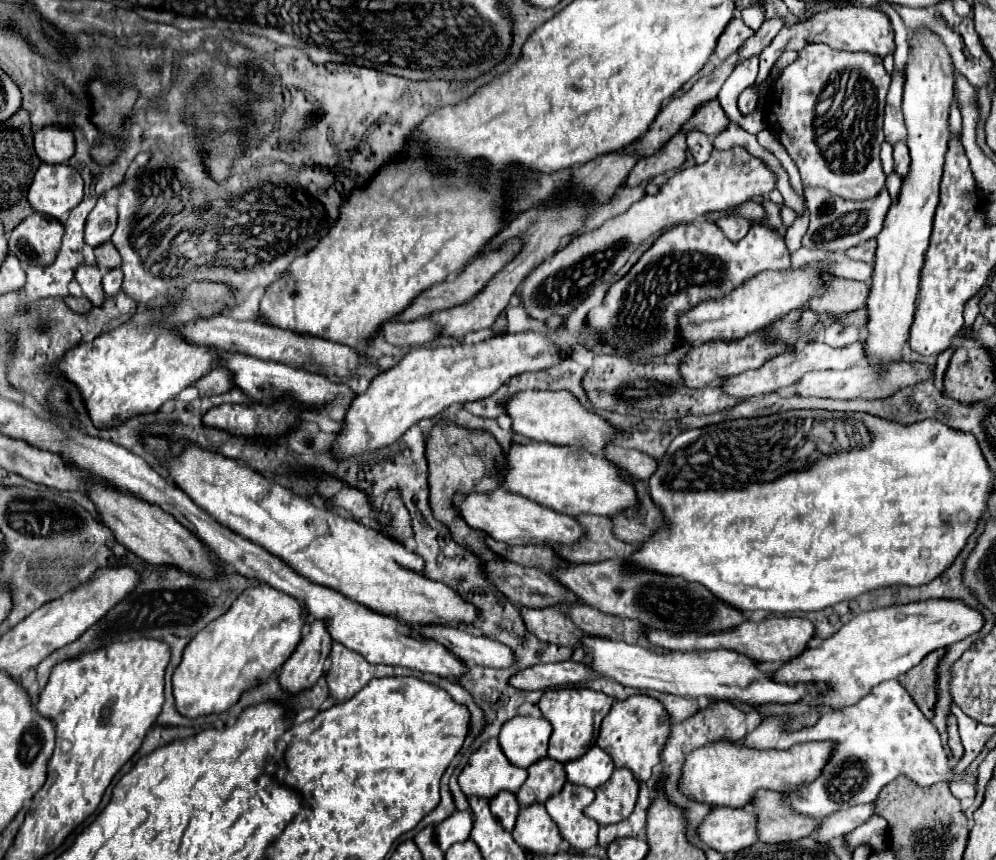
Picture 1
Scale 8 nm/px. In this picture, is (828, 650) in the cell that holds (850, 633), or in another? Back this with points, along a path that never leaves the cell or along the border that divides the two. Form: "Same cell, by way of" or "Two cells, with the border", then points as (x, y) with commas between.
Same cell, by way of (838, 639)

